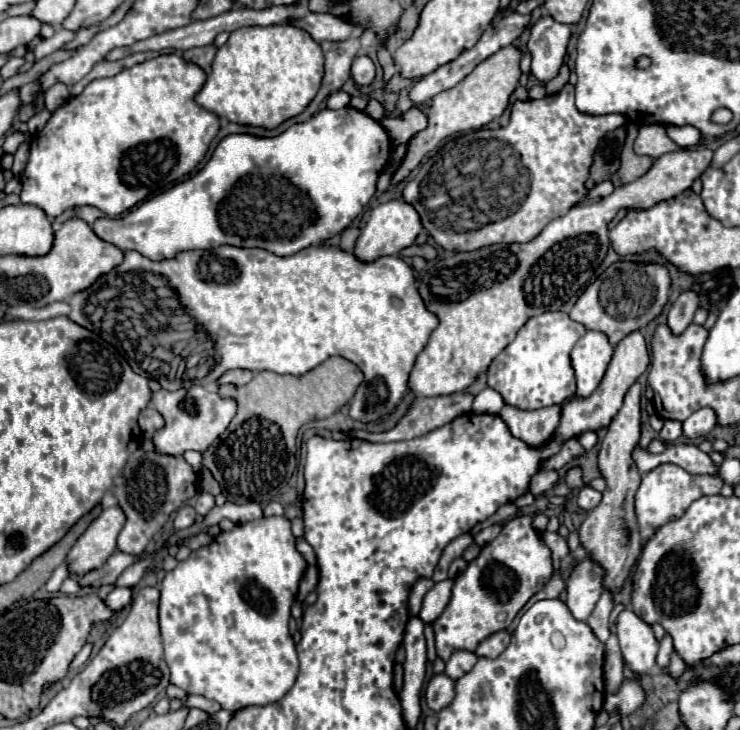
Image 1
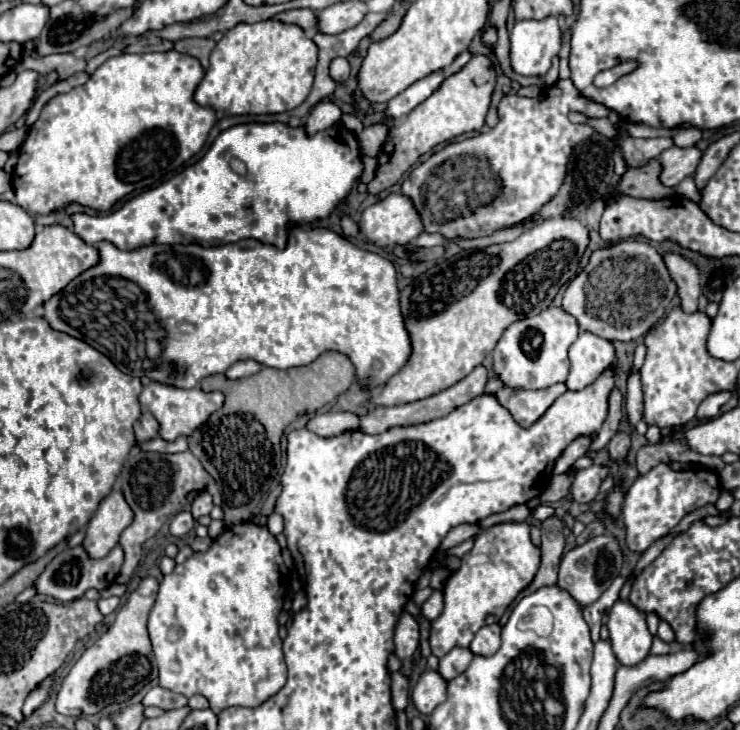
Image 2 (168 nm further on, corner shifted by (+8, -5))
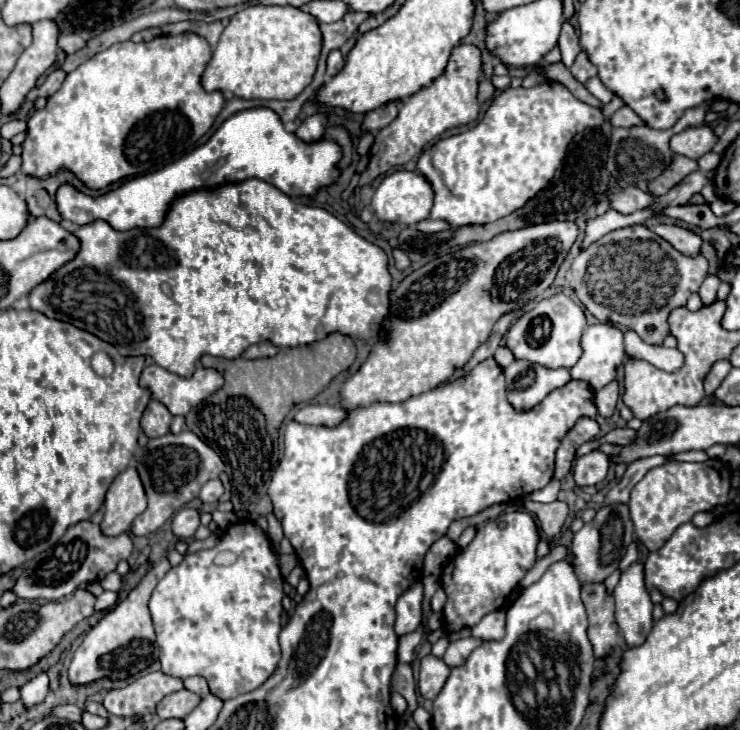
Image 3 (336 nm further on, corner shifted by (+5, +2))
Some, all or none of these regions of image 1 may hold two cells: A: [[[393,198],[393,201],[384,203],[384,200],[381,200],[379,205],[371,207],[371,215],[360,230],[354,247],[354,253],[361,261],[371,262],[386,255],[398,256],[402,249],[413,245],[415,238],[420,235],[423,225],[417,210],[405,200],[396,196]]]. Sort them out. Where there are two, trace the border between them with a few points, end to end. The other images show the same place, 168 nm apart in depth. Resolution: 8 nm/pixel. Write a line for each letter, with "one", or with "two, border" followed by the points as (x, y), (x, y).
A: one

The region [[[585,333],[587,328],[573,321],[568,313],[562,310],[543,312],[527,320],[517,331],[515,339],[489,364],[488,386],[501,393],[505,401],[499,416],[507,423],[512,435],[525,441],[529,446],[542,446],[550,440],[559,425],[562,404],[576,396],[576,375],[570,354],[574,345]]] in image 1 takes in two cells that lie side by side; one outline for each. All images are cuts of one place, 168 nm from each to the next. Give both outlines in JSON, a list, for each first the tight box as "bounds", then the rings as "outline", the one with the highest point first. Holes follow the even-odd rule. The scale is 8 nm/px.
[{"bounds":[488,310,587,410],"outline":[[[562,310],[531,317],[517,335],[489,364],[488,386],[501,393],[505,404],[518,410],[537,410],[556,406],[576,396],[576,375],[571,363],[571,350],[587,333],[581,323],[573,321]]]},{"bounds":[499,404,562,447],"outline":[[[504,404],[499,416],[507,423],[512,435],[535,447],[548,442],[555,433],[561,410],[562,404],[537,410],[518,410],[517,407]]]}]

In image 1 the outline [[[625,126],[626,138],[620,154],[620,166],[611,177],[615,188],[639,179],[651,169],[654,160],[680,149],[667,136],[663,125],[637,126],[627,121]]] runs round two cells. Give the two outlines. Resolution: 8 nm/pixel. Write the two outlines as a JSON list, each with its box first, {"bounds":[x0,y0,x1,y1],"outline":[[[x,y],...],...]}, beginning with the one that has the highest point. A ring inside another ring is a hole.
[{"bounds":[611,121,654,188],"outline":[[[627,121],[625,126],[626,138],[620,154],[620,166],[611,177],[611,183],[615,185],[615,188],[629,184],[645,175],[654,162],[654,159],[649,156],[635,154],[634,139],[638,135],[640,126],[635,125],[632,121]]]},{"bounds":[634,124,680,160],"outline":[[[659,124],[640,126],[634,139],[635,154],[649,156],[654,160],[677,149],[680,149],[677,143],[667,136],[664,126]]]}]

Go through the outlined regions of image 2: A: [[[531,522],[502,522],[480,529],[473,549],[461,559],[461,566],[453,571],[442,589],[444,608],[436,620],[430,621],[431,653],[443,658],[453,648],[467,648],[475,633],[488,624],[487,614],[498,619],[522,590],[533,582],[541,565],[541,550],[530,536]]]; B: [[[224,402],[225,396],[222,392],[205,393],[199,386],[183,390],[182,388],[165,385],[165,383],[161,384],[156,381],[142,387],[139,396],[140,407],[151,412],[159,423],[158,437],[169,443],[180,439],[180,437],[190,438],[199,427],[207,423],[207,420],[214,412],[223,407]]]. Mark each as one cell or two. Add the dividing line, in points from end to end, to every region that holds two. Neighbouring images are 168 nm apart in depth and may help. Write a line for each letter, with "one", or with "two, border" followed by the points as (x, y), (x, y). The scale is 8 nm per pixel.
A: one
B: one

